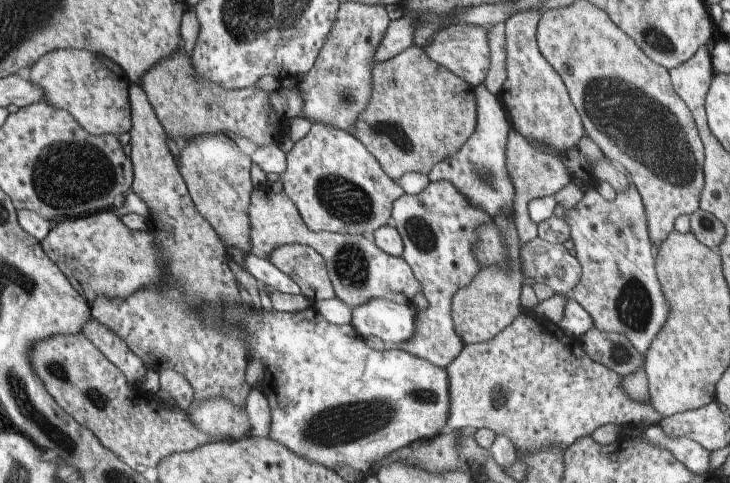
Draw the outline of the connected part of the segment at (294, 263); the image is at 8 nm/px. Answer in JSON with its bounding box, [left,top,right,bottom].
[267,245,334,304]

